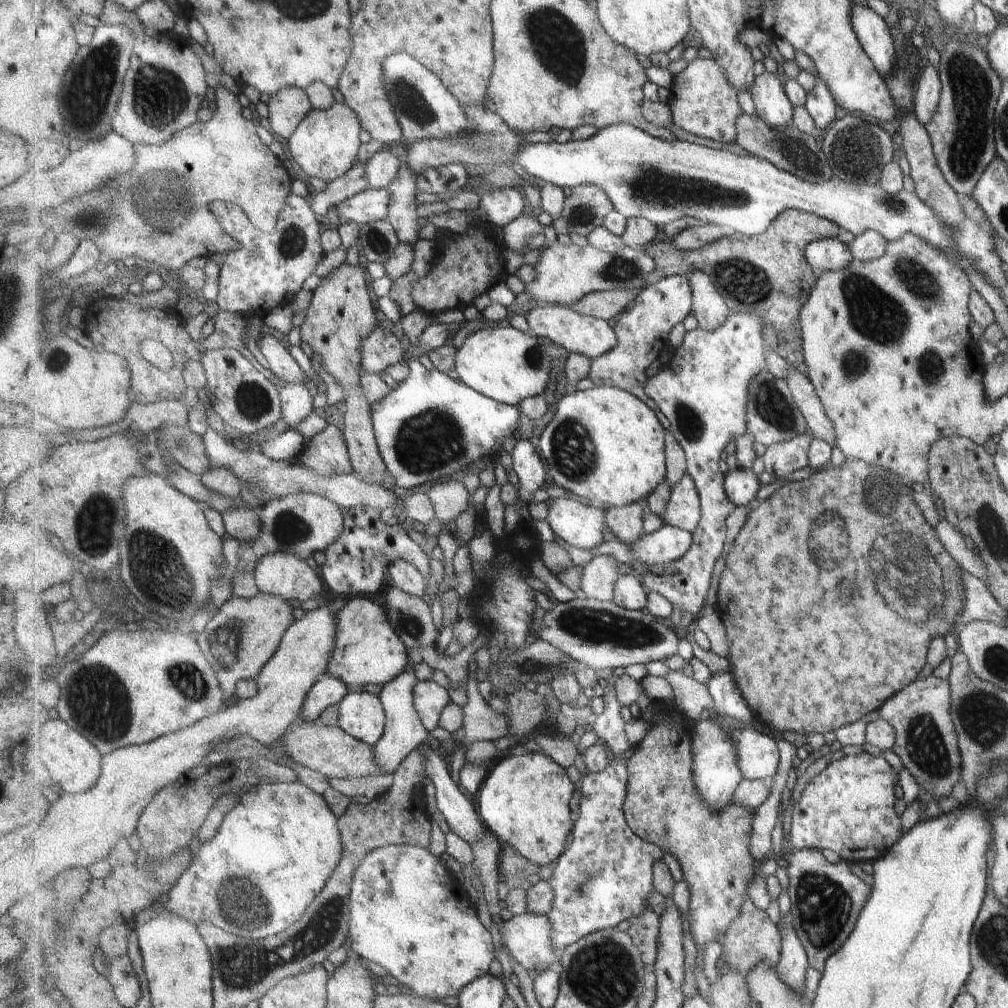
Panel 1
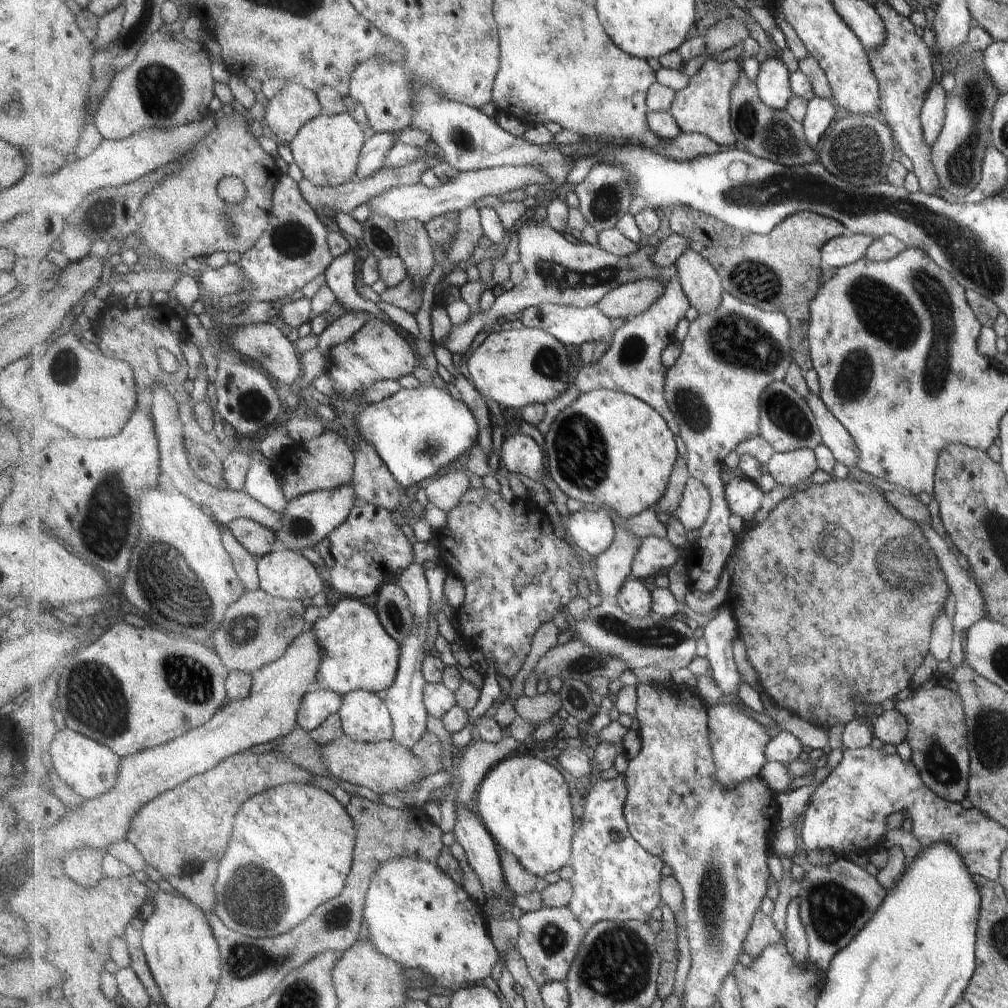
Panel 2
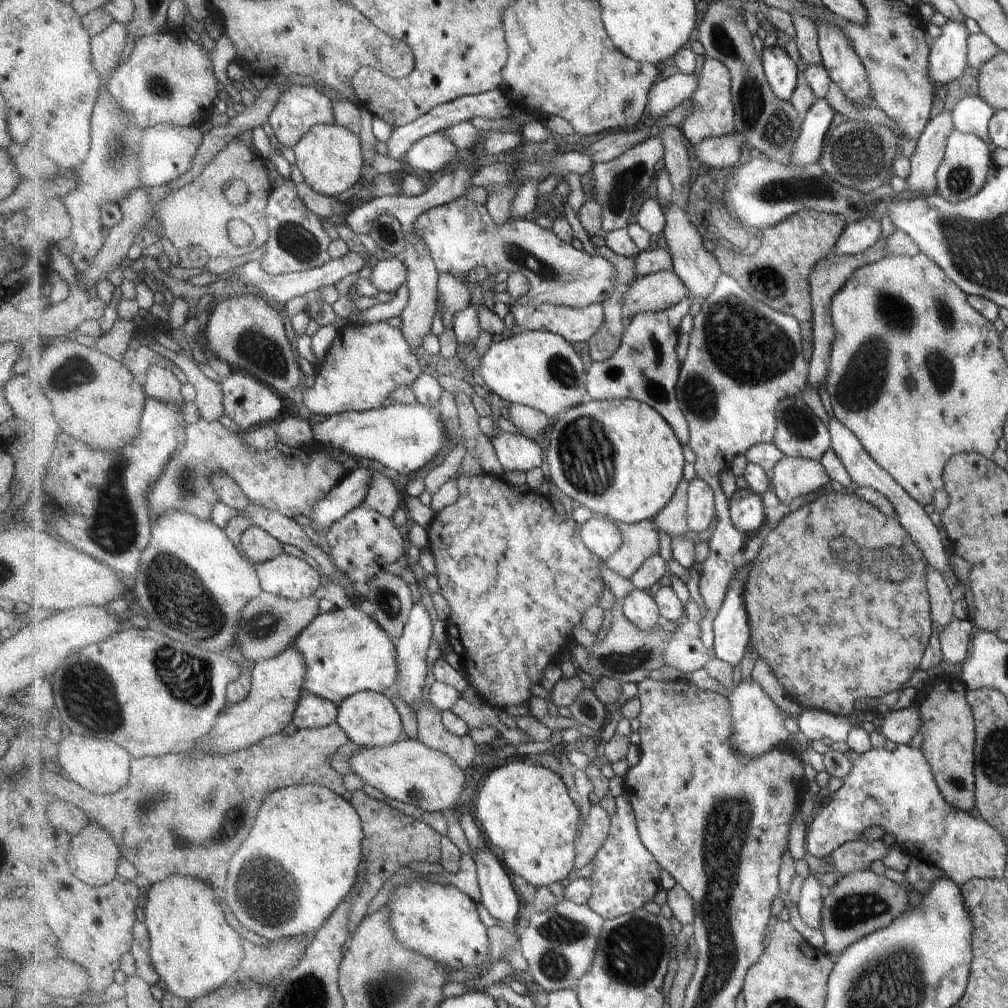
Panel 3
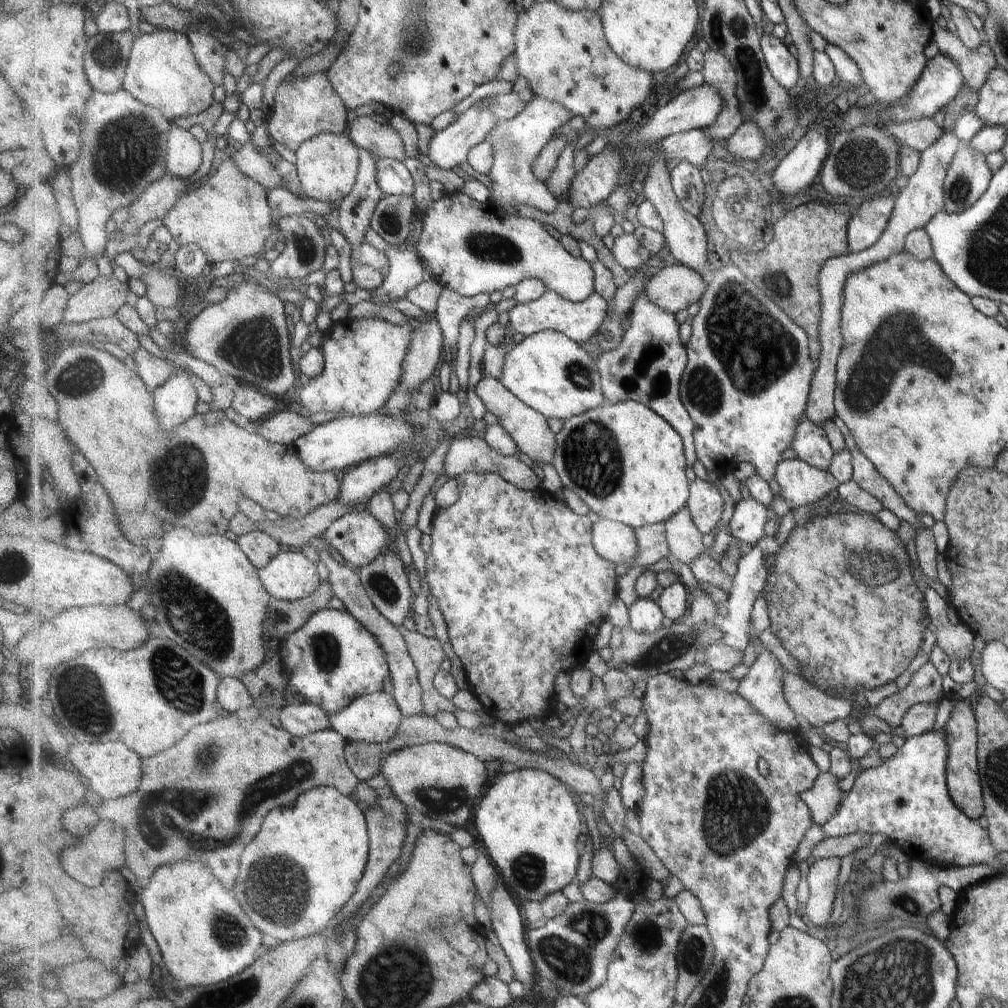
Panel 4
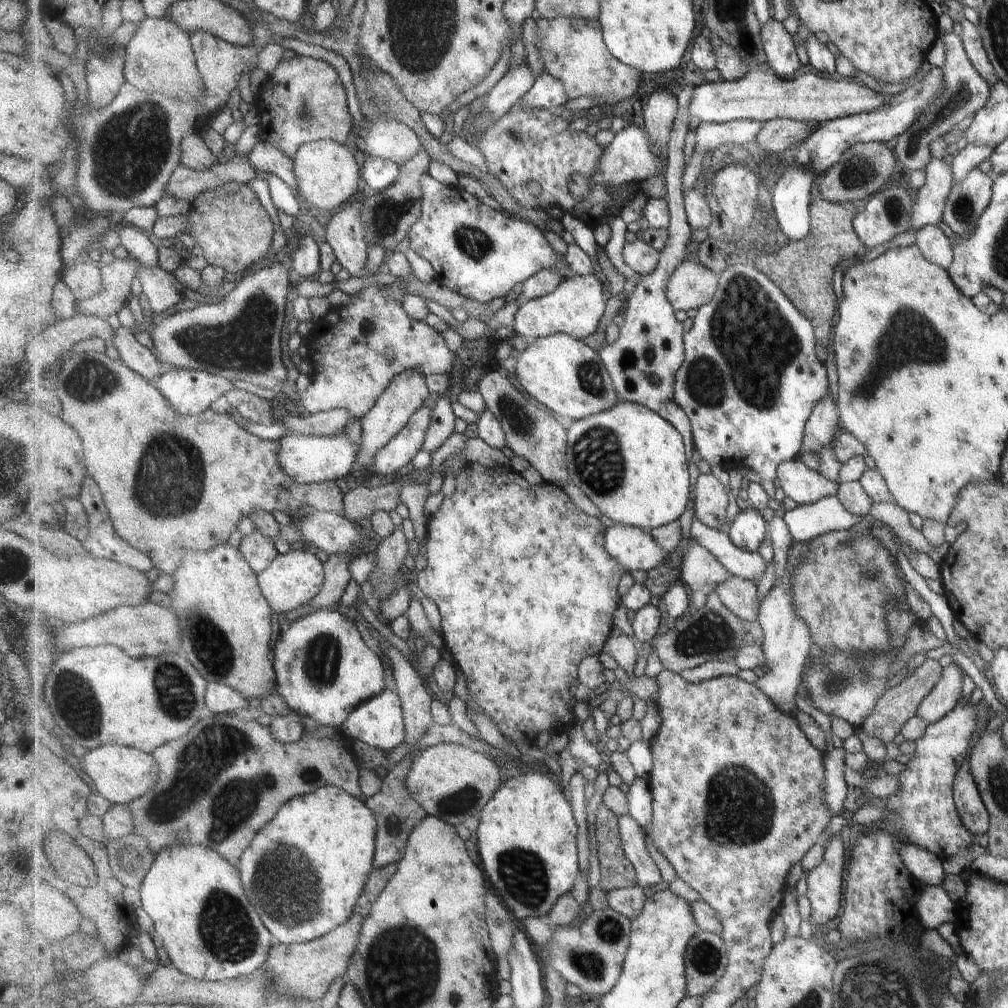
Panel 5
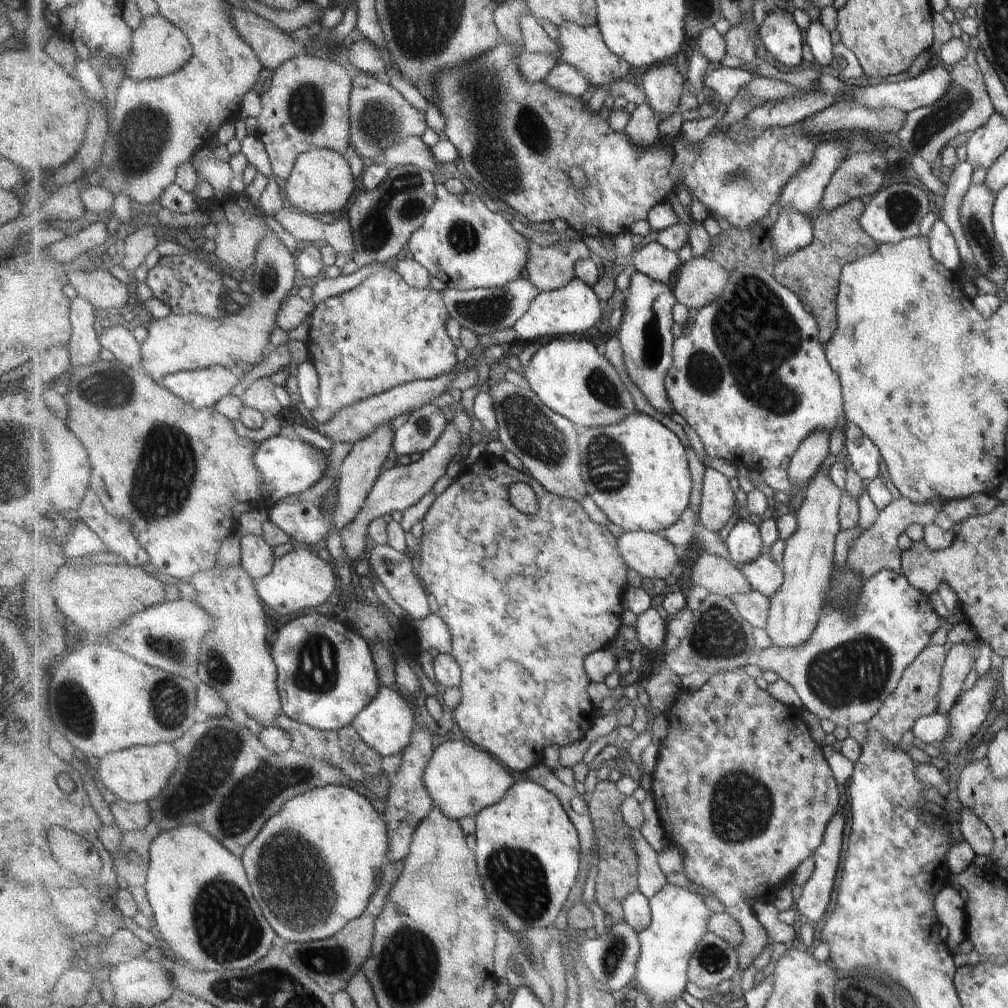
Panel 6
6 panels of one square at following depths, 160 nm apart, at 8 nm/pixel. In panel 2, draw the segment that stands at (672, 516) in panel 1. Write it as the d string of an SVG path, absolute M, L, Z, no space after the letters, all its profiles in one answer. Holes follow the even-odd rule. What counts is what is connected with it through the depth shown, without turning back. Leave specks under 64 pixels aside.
M690 477L684 490L684 497L676 512L678 519L687 529L699 532L708 522L712 510L712 496L700 480Z

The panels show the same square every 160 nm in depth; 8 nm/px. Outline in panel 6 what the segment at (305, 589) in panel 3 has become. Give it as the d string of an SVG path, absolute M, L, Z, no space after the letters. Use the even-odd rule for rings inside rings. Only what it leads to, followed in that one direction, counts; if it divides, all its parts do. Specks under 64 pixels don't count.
M307 548L293 549L276 559L273 572L256 580L256 589L262 601L281 616L301 612L307 608L317 608L329 600L329 596L339 587L337 572L331 563L319 558Z

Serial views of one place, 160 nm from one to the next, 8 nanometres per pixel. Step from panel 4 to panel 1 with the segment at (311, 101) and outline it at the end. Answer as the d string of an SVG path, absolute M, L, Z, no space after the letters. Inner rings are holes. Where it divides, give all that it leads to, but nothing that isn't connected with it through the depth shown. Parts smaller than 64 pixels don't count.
M285 87L269 98L269 122L275 134L288 139L300 126L301 121L315 109L305 89Z

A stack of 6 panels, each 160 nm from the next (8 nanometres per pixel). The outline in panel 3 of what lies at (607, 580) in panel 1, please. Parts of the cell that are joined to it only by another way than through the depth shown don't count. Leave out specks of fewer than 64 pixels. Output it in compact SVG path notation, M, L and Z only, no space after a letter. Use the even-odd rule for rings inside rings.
M654 520L635 524L613 522L618 524L624 534L624 543L617 554L607 560L607 564L615 574L620 574L624 579L632 579L646 561L660 554L660 530Z

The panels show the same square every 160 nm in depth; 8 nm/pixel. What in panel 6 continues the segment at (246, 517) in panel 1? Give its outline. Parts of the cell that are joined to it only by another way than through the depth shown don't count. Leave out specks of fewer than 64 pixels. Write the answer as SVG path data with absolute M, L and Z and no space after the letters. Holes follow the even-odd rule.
M245 535L242 537L241 565L254 580L269 576L276 566L276 559L272 545L265 540L264 536Z

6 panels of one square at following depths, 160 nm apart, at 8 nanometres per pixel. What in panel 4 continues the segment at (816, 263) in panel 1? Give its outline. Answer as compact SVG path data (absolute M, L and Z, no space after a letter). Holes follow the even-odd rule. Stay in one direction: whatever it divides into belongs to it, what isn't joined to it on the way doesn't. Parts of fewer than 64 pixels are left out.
M883 195L866 199L855 209L848 222L849 252L864 251L876 243L884 232L893 207L893 198Z

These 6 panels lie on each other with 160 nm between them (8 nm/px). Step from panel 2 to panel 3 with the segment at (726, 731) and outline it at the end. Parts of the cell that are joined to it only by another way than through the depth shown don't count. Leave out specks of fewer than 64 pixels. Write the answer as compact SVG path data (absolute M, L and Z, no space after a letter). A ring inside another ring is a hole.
M752 676L741 680L729 692L729 702L732 704L733 734L730 737L732 747L742 755L756 759L774 748L783 747L790 739L789 730L785 728L785 717L773 697L764 686Z

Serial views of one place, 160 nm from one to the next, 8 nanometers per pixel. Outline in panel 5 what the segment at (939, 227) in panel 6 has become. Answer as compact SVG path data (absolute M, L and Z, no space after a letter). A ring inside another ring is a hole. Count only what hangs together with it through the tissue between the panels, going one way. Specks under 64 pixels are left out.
M925 225L917 230L915 246L926 261L946 270L954 257L950 239L937 226Z

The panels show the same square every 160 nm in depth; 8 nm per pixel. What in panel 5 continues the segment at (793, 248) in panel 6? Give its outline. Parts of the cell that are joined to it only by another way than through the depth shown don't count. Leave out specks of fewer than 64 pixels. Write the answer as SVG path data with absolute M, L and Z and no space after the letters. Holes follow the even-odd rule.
M800 167L787 171L774 186L773 206L780 230L789 241L806 239L811 232L811 192L814 174Z

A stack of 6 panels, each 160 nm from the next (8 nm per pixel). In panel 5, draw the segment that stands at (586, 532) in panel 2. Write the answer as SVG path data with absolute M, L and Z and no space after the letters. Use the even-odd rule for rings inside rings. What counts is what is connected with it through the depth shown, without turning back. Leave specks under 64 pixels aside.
M614 524L607 528L606 549L628 572L649 572L659 564L665 564L669 558L650 533L627 525Z

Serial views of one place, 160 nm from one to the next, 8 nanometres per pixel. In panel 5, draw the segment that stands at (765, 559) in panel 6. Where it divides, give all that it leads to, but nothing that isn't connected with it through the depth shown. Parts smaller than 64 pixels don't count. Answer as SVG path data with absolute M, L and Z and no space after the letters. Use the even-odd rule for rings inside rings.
M695 516L691 524L692 542L704 546L717 557L717 560L729 570L733 576L759 581L767 572L768 562L759 552L747 552L738 547L727 532L708 527L699 517Z

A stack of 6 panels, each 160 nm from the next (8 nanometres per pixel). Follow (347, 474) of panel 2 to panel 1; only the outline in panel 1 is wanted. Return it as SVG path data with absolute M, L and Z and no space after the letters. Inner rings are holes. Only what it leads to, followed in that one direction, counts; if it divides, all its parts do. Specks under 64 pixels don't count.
M328 425L321 434L305 439L303 454L298 456L301 462L317 470L319 474L353 473L348 444L344 432L337 426Z

